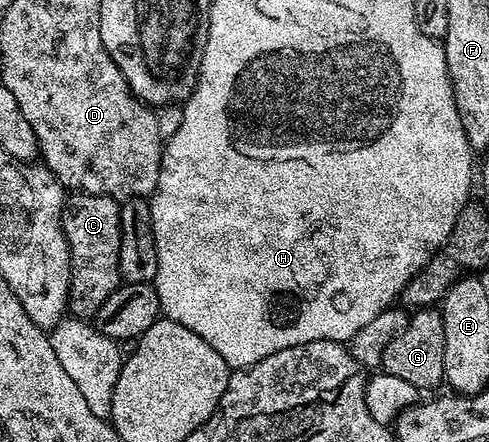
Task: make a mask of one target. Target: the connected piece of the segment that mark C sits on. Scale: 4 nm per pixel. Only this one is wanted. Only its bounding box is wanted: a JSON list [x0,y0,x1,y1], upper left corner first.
[63,193,121,321]

